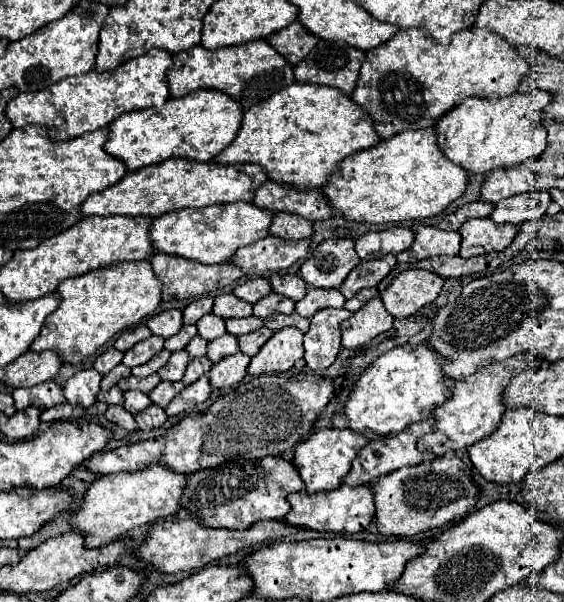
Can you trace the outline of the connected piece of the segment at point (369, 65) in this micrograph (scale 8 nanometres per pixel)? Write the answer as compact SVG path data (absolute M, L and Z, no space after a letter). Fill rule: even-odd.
M404 29L388 43L366 51L358 89L350 99L370 115L374 131L384 141L406 129L434 127L436 119L466 97L502 99L516 93L528 67L512 45L484 29L458 31L450 45L438 45L424 29Z

